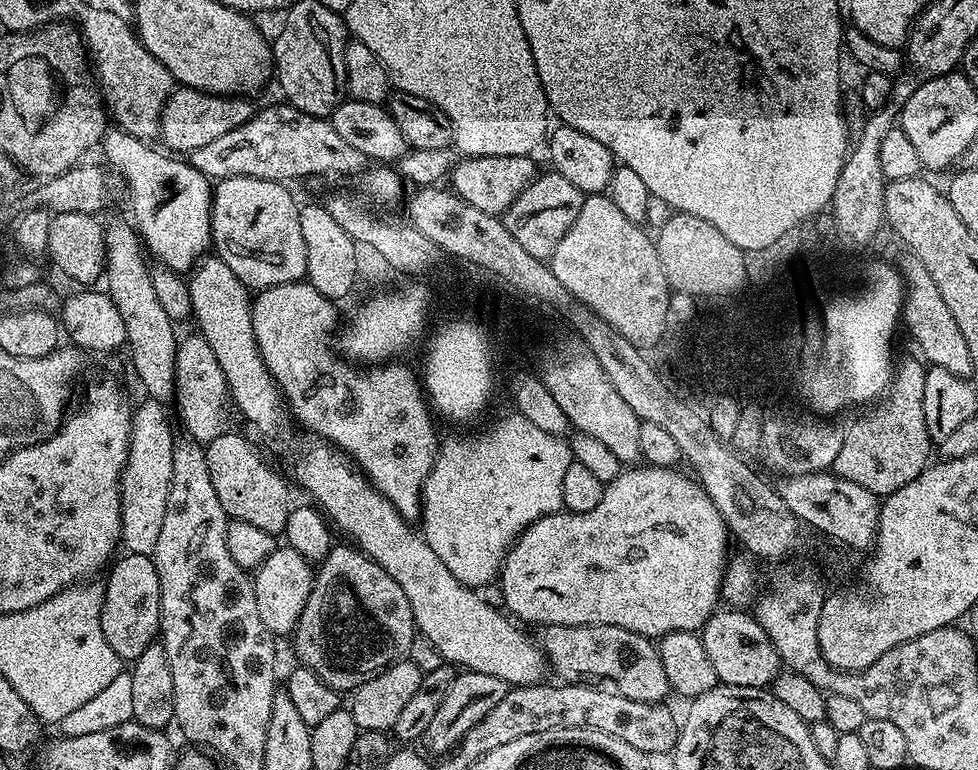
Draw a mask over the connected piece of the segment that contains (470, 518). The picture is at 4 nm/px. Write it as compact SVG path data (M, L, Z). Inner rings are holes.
M512 414L509 420L504 420L501 424L496 424L493 428L488 428L485 432L476 432L473 436L452 436L448 441L439 445L436 460L432 464L430 474L424 483L424 495L422 497L422 535L424 541L430 546L430 550L434 550L434 554L438 554L438 558L442 558L442 562L446 562L446 570L450 570L450 574L454 574L454 578L458 578L458 582L467 584L473 590L483 589L483 584L488 584L497 579L500 575L501 568L504 567L504 560L508 557L508 550L520 539L521 534L530 527L534 522L538 522L544 516L552 516L554 513L564 508L562 502L562 481L566 475L566 466L574 463L574 457L569 441L563 435L547 433L540 430L538 426L534 426L533 422L527 420L526 417L519 414Z

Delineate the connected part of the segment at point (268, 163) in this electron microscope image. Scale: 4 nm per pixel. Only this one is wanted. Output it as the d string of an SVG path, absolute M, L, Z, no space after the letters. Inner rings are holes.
M289 104L255 113L240 127L214 138L209 145L189 153L188 161L209 180L226 177L258 177L289 182L318 174L361 175L369 165L364 154L349 145L325 117L306 114Z

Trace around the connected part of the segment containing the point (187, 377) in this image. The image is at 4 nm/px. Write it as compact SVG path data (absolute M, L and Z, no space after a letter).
M193 334L186 339L184 337L177 343L176 349L176 395L174 397L174 404L177 404L182 422L187 430L187 435L195 435L196 428L204 428L205 441L218 438L226 431L226 424L224 424L224 400L226 404L226 397L229 395L228 383L222 374L222 366L218 366L218 358L214 358L214 350L210 350L210 346L204 340L204 337L199 334Z

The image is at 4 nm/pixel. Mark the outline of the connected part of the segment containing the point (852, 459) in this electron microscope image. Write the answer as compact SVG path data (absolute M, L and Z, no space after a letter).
M919 359L916 360L904 360L901 364L899 361L887 391L871 406L865 407L865 412L849 428L843 429L842 450L838 450L834 465L836 475L858 482L858 486L870 490L878 498L889 496L922 474L930 463L928 455L934 452L934 441L926 426L926 410L922 406L922 394L926 394L926 368Z

